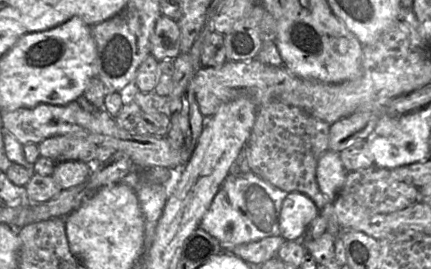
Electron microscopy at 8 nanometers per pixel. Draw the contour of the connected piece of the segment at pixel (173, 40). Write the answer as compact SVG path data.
M161 16L151 36L151 55L159 62L174 60L180 51L180 29L177 21Z

